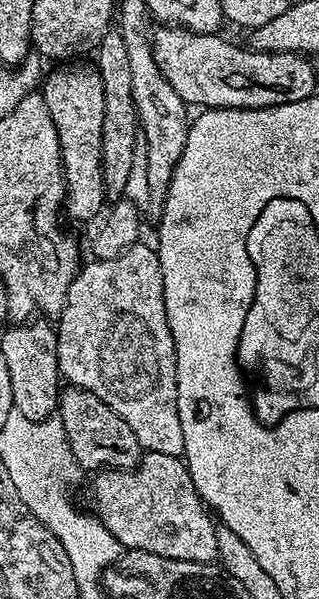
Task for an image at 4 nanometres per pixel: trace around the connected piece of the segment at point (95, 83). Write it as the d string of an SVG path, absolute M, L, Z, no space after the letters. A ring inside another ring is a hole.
M68 61L54 66L54 70L50 74L48 72L42 82L41 94L44 102L47 103L47 109L51 112L52 122L55 123L59 135L61 162L64 163L66 186L66 216L77 221L87 221L98 212L99 215L107 201L101 173L104 92L102 77L97 69L92 64L81 64L85 63Z

